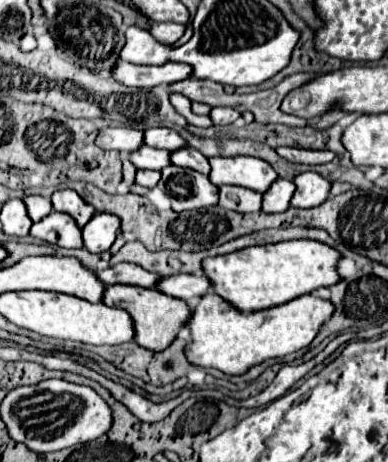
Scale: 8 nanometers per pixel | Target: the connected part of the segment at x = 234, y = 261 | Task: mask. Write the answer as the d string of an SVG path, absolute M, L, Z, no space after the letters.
M312 239L282 241L272 245L246 247L220 257L208 257L202 261L202 271L210 279L216 295L226 299L238 311L260 311L288 303L300 295L312 293L318 287L330 287L340 281L336 273L336 261L340 253L326 243Z

